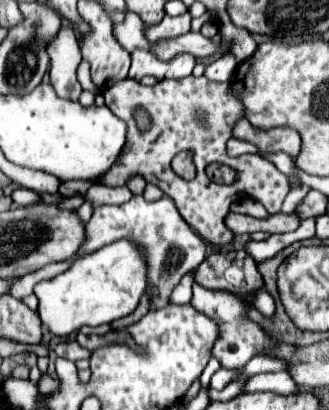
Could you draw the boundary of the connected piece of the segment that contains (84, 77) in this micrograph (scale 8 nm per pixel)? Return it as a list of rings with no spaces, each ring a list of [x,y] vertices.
[[[81,62],[79,64],[79,82],[81,82],[81,86],[85,88],[85,90],[89,90],[89,92],[93,92],[93,94],[101,94],[101,90],[93,84],[93,80],[91,80],[91,74],[89,74],[89,64],[87,62]]]

